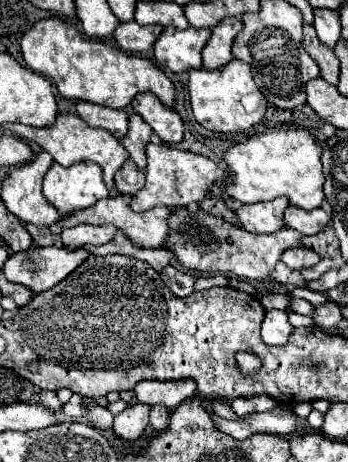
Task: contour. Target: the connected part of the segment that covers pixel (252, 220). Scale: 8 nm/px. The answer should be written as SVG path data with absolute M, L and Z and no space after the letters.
M277 197L267 203L253 203L239 207L235 213L243 229L251 233L274 233L284 227L283 213L287 205L289 205L287 197Z

